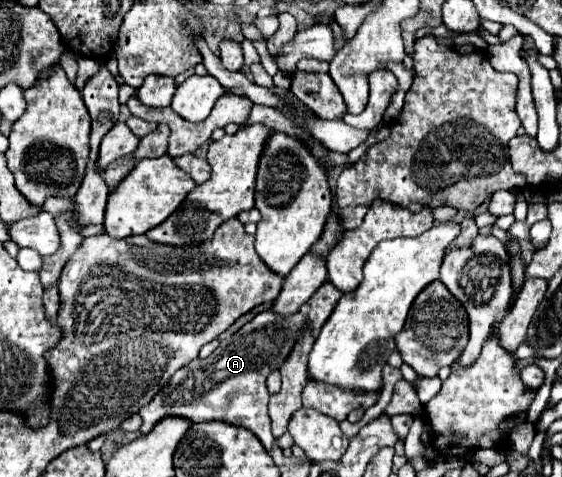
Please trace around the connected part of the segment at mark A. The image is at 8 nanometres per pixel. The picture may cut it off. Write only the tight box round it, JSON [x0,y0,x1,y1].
[140,281,342,451]

